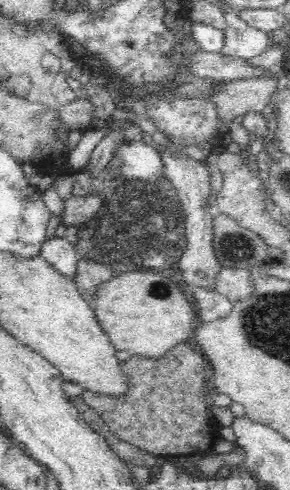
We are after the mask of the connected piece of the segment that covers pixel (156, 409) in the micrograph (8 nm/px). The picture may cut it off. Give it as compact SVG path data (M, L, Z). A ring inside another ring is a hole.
M180 344L162 357L133 354L123 361L130 374L130 391L126 399L112 399L84 390L80 397L96 410L108 429L122 441L159 456L189 456L212 450L220 435L220 426L208 415L204 389L207 360L190 344Z

